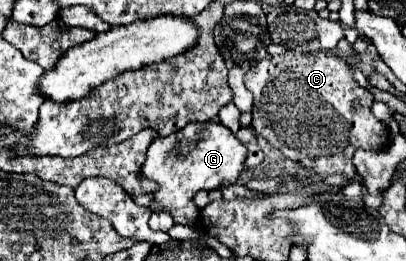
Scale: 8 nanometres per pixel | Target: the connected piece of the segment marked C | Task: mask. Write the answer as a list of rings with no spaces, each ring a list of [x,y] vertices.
[[[285,52],[265,56],[245,74],[245,86],[255,96],[253,130],[287,158],[309,168],[331,186],[345,186],[355,176],[357,170],[351,160],[355,150],[383,150],[389,146],[389,132],[385,130],[385,124],[371,112],[373,96],[355,82],[349,64],[337,52]]]

